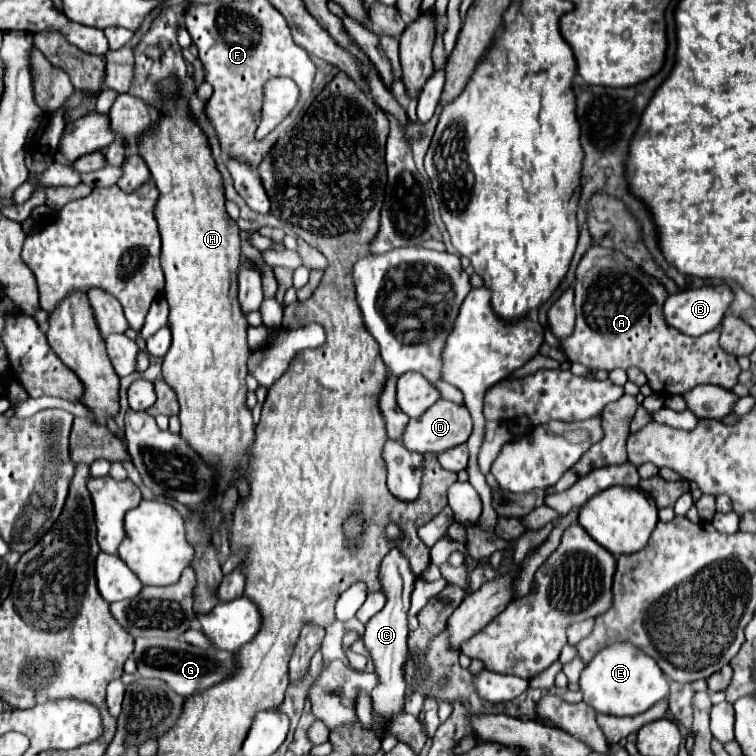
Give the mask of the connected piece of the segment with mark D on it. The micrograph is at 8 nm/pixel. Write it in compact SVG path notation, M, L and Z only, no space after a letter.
M439 399L419 419L409 421L407 431L403 435L403 445L409 451L417 451L417 453L441 453L441 451L447 451L451 447L465 443L471 435L471 429L473 429L473 423L471 423L471 415L465 405Z

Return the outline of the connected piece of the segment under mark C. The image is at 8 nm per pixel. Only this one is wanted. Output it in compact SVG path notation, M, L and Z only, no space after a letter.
M391 549L381 561L379 579L381 579L381 591L387 597L387 605L375 617L369 619L361 641L373 659L373 669L377 675L377 685L371 691L371 699L373 699L371 729L377 735L377 739L383 739L387 735L389 721L393 721L403 711L403 705L405 705L405 689L407 689L405 663L407 663L407 633L409 633L407 611L411 605L411 593L415 589L417 575L411 571L409 559L399 549Z

